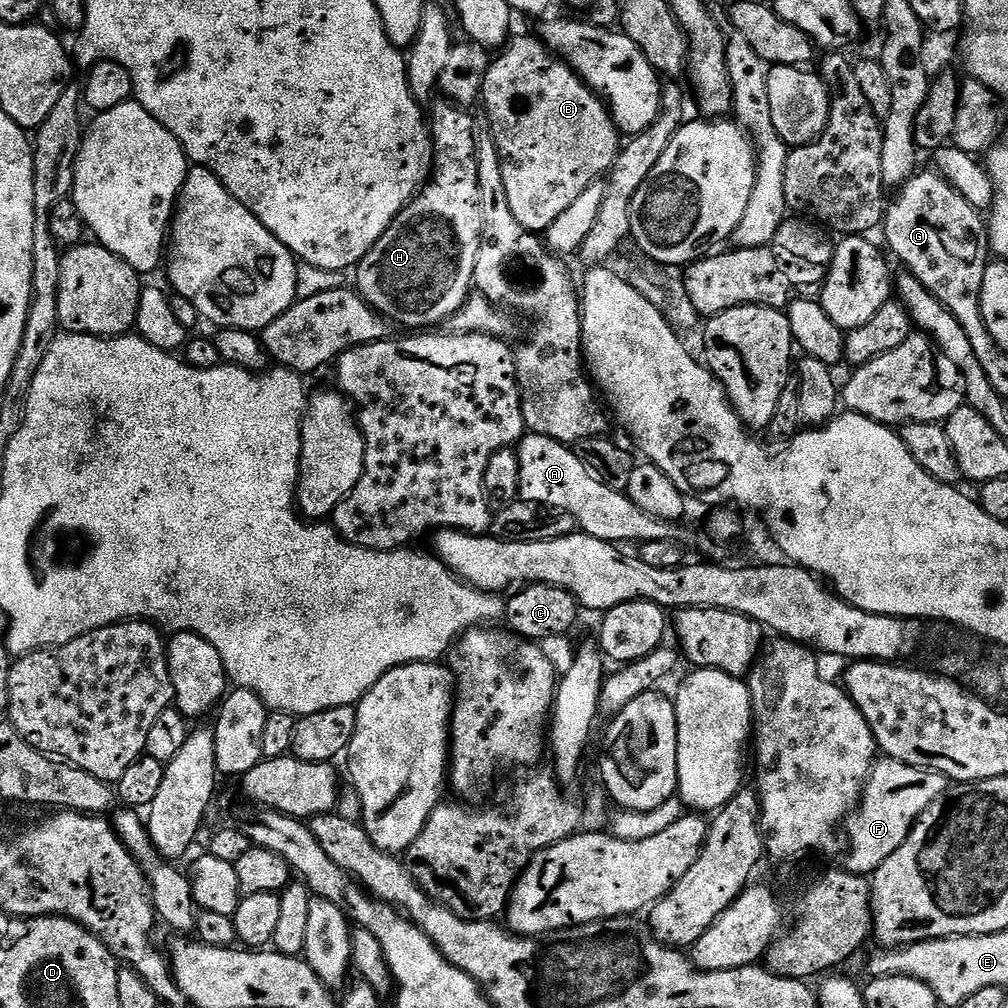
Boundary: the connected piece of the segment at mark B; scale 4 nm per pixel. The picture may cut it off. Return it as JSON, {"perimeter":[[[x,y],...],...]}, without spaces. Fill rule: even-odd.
{"perimeter":[[[513,35],[507,47],[497,55],[501,56],[489,63],[484,75],[482,108],[488,111],[486,123],[491,126],[498,146],[510,214],[514,214],[526,230],[544,234],[562,210],[570,210],[586,186],[597,183],[611,169],[620,155],[622,137],[616,131],[607,103],[569,64],[549,52],[543,40],[532,36]]]}

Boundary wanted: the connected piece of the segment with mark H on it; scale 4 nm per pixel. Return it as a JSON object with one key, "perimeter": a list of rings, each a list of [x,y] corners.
{"perimeter":[[[440,98],[430,108],[430,131],[432,133],[432,166],[430,175],[423,188],[417,191],[415,197],[405,204],[403,210],[396,215],[391,226],[374,242],[374,246],[360,259],[354,269],[356,275],[355,291],[369,304],[385,321],[401,324],[404,330],[432,330],[435,324],[451,321],[455,312],[468,301],[468,297],[474,292],[474,266],[478,262],[478,250],[480,249],[480,231],[482,222],[482,210],[480,209],[480,191],[478,190],[478,158],[476,157],[476,126],[477,121],[472,120],[473,113],[467,108],[461,108],[459,104],[452,103],[447,98]]]}

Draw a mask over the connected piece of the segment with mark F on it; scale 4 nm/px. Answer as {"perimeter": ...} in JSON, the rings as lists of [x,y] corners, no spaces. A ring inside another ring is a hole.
{"perimeter":[[[877,759],[872,765],[872,773],[864,784],[864,795],[854,811],[847,817],[848,857],[843,867],[859,876],[871,877],[902,842],[906,842],[908,832],[916,819],[950,787],[948,777],[941,772],[925,768],[911,768],[906,762]]]}

